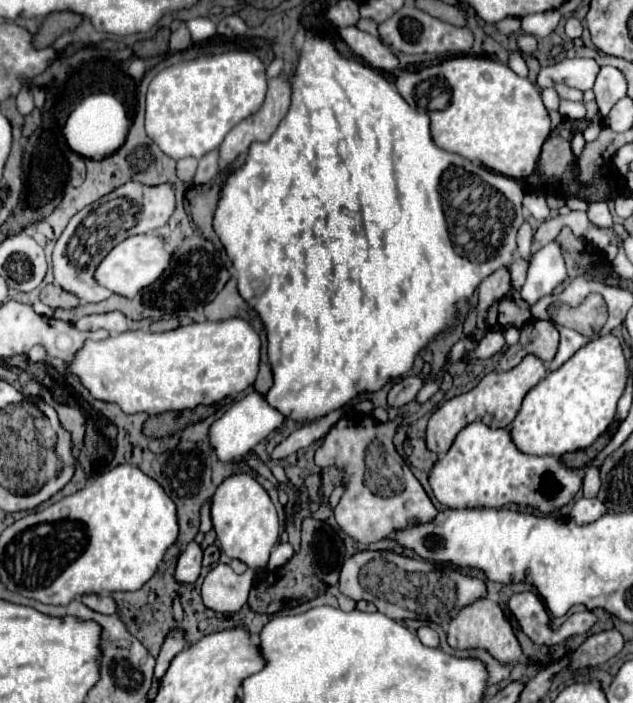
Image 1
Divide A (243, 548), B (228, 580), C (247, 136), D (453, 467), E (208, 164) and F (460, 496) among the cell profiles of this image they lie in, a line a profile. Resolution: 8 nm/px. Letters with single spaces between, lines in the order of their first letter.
A
B
C
D F
E

